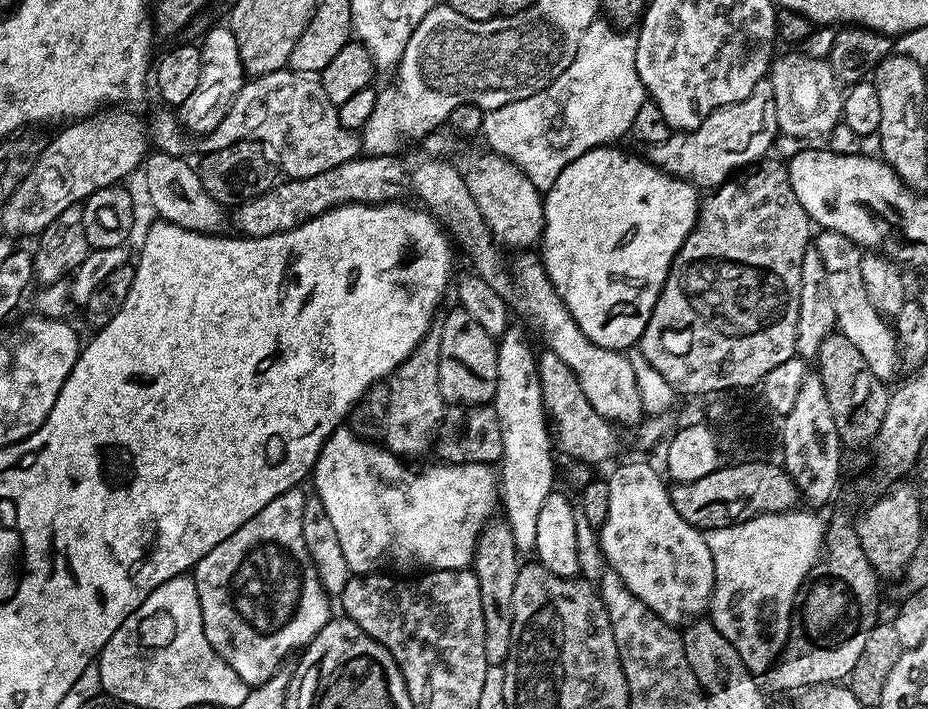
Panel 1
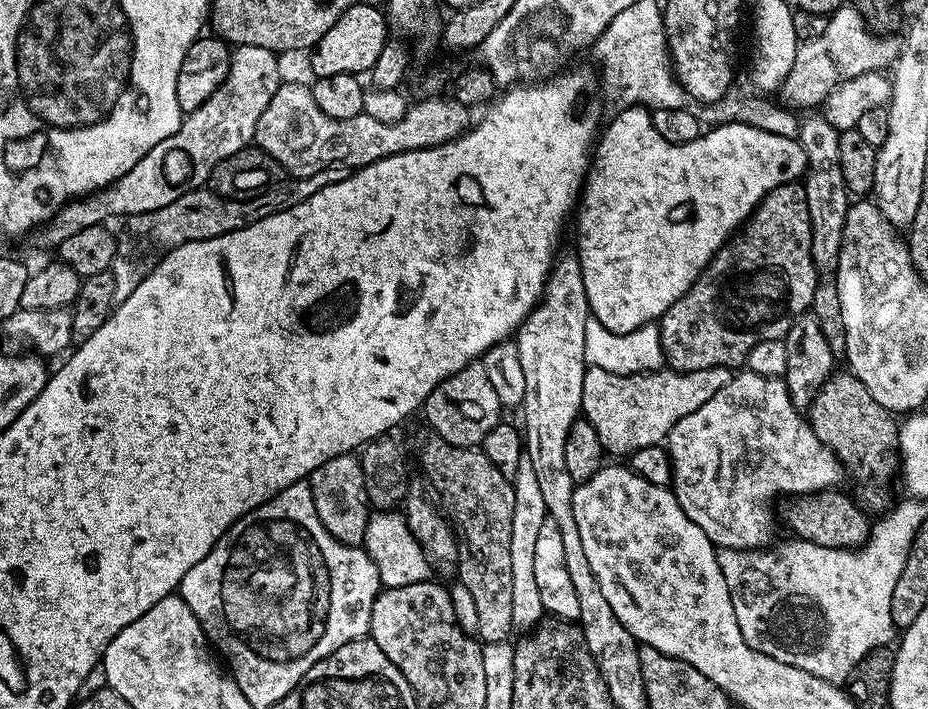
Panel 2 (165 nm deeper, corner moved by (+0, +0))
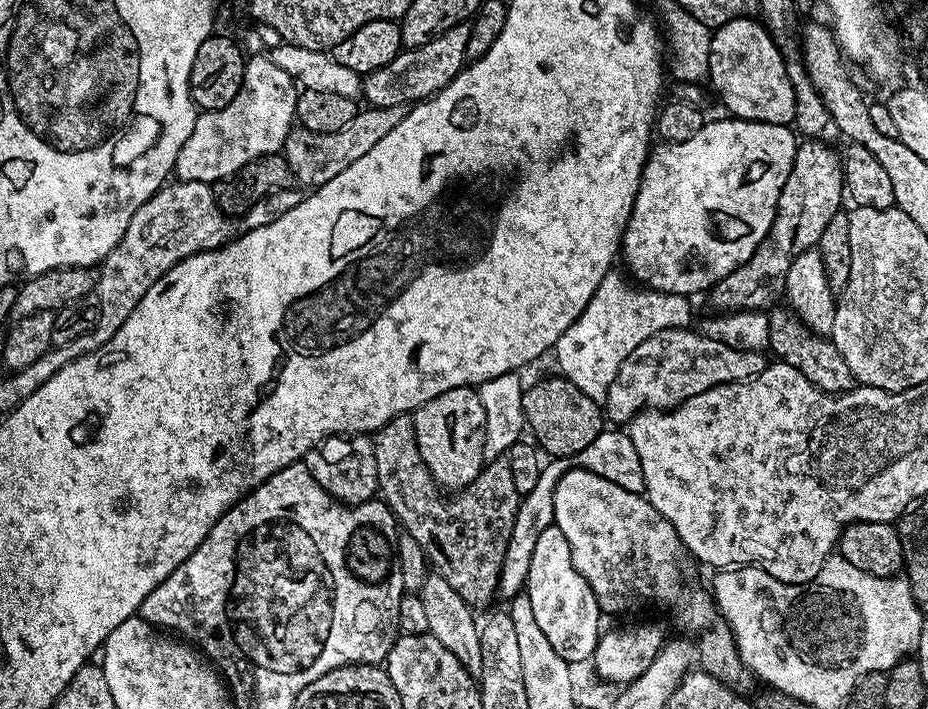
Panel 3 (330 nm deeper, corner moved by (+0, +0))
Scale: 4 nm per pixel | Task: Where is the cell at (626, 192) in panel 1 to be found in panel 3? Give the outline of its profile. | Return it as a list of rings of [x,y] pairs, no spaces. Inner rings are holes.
[[[739,118],[727,119],[709,119],[702,126],[702,130],[698,130],[698,134],[694,134],[694,138],[686,138],[686,142],[677,144],[660,142],[649,151],[648,160],[644,164],[644,177],[640,180],[638,194],[634,198],[634,206],[624,231],[622,245],[622,260],[628,263],[627,271],[630,273],[631,279],[639,282],[643,287],[652,288],[656,292],[669,292],[689,298],[695,297],[695,292],[707,293],[719,280],[726,278],[738,266],[745,264],[754,254],[754,250],[758,250],[762,238],[766,238],[766,234],[770,230],[776,217],[778,194],[782,194],[782,186],[790,174],[790,166],[798,143],[797,137],[787,124],[764,124],[760,120],[741,120]]]

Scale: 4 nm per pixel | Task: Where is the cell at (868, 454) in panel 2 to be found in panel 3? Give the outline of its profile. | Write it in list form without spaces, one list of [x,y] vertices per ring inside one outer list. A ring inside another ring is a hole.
[[[787,306],[773,307],[768,312],[768,321],[770,322],[768,348],[777,361],[794,366],[794,370],[806,374],[806,378],[810,378],[810,382],[822,389],[823,392],[833,394],[848,392],[854,387],[850,366],[846,366],[846,358],[842,358],[842,354],[838,354],[838,350],[834,347],[829,337],[811,332],[797,318],[795,312]]]

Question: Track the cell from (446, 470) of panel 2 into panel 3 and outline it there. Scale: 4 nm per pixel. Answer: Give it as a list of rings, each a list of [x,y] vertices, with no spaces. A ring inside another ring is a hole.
[[[405,414],[396,416],[390,422],[386,422],[386,426],[382,426],[380,431],[374,436],[374,462],[378,462],[378,492],[385,504],[392,509],[397,521],[402,525],[403,531],[407,535],[414,538],[414,542],[418,542],[418,546],[422,546],[422,550],[428,556],[428,563],[442,578],[446,579],[450,586],[454,588],[473,610],[484,608],[492,599],[497,599],[498,589],[500,586],[500,575],[502,574],[502,562],[506,558],[506,546],[510,546],[510,530],[514,530],[514,518],[518,514],[518,506],[521,502],[521,496],[518,490],[514,490],[513,471],[510,470],[510,462],[507,455],[494,458],[493,461],[485,463],[484,468],[478,474],[478,478],[474,478],[474,482],[470,482],[466,487],[459,489],[455,494],[448,494],[442,491],[436,479],[430,474],[430,470],[426,466],[426,462],[422,462],[422,454],[418,450],[418,442],[414,434],[414,422],[411,415]]]

